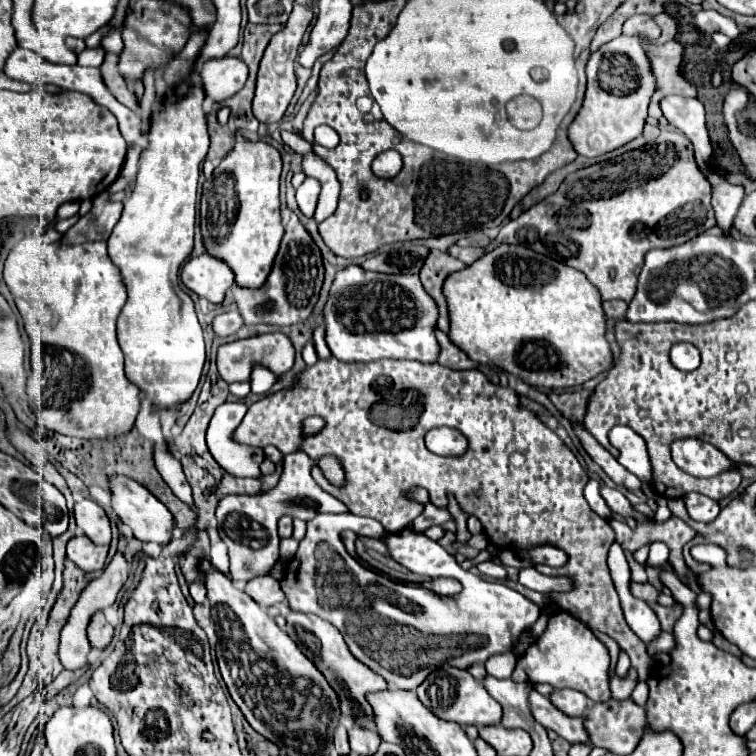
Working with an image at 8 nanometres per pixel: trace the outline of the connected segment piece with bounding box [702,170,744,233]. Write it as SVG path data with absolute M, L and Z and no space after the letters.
M702 170L712 185L712 207L718 219L718 227L722 227L726 233L738 213L738 207L744 199L744 187L730 184L725 177L717 173Z

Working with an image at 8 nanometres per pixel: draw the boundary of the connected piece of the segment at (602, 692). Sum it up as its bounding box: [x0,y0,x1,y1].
[512,611,612,701]

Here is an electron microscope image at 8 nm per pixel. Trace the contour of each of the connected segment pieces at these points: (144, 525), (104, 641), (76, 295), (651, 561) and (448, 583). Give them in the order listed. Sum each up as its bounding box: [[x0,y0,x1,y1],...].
[[108,475,174,545],[88,613,114,649],[4,239,140,439],[646,543,670,568],[422,577,462,595]]

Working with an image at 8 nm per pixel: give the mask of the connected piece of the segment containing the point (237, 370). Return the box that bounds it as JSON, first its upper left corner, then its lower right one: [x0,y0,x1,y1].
[218,333,296,383]

